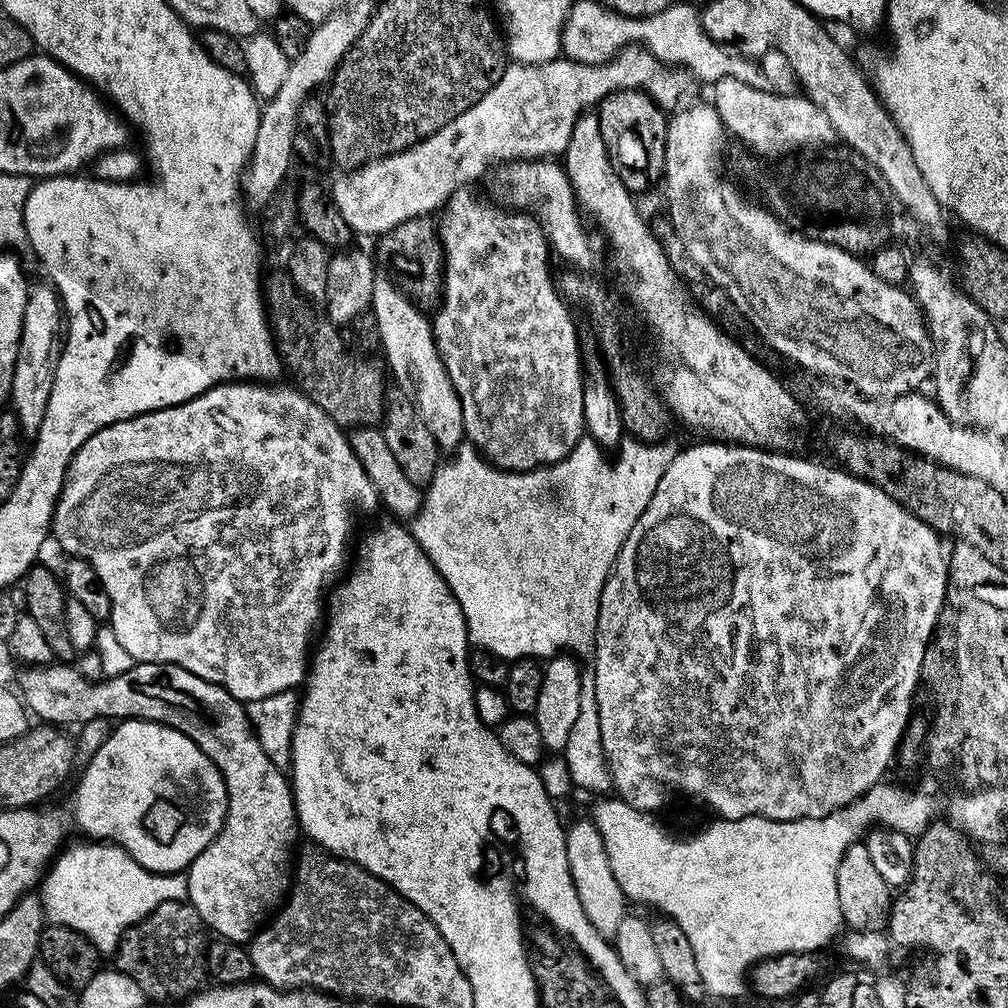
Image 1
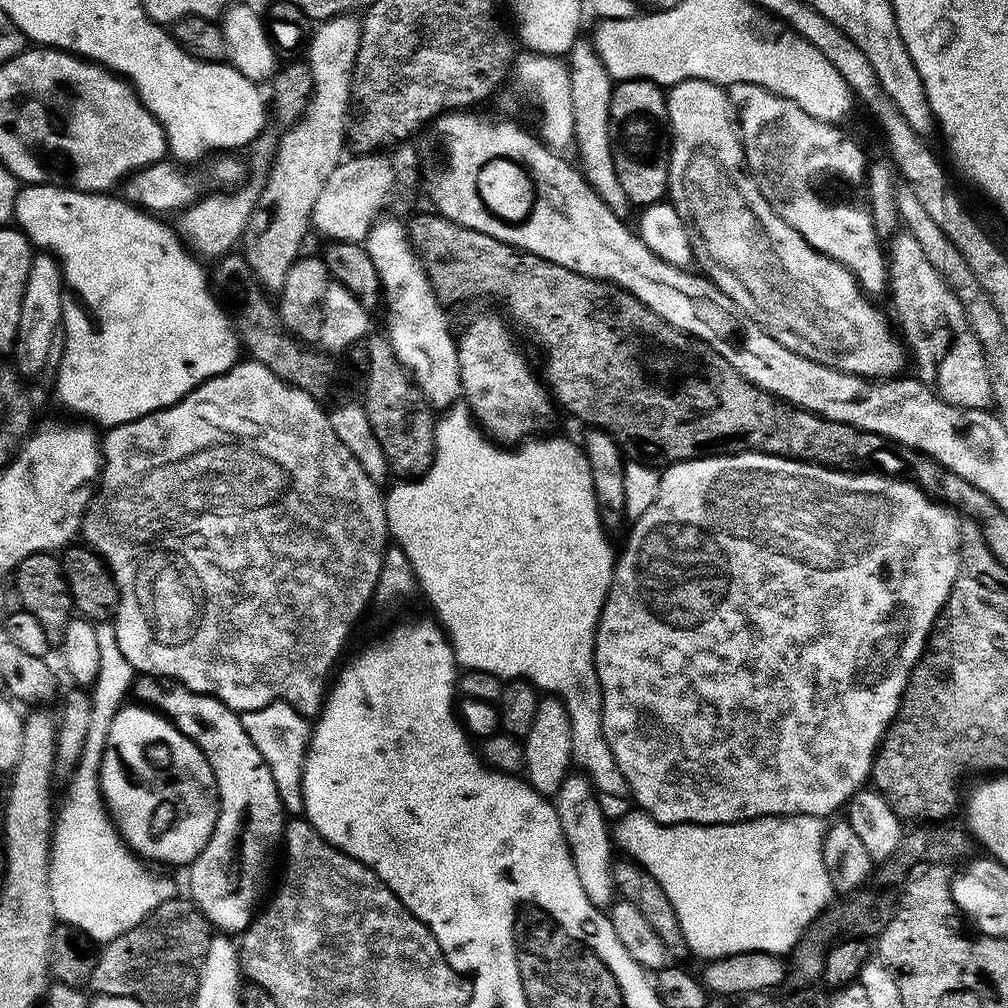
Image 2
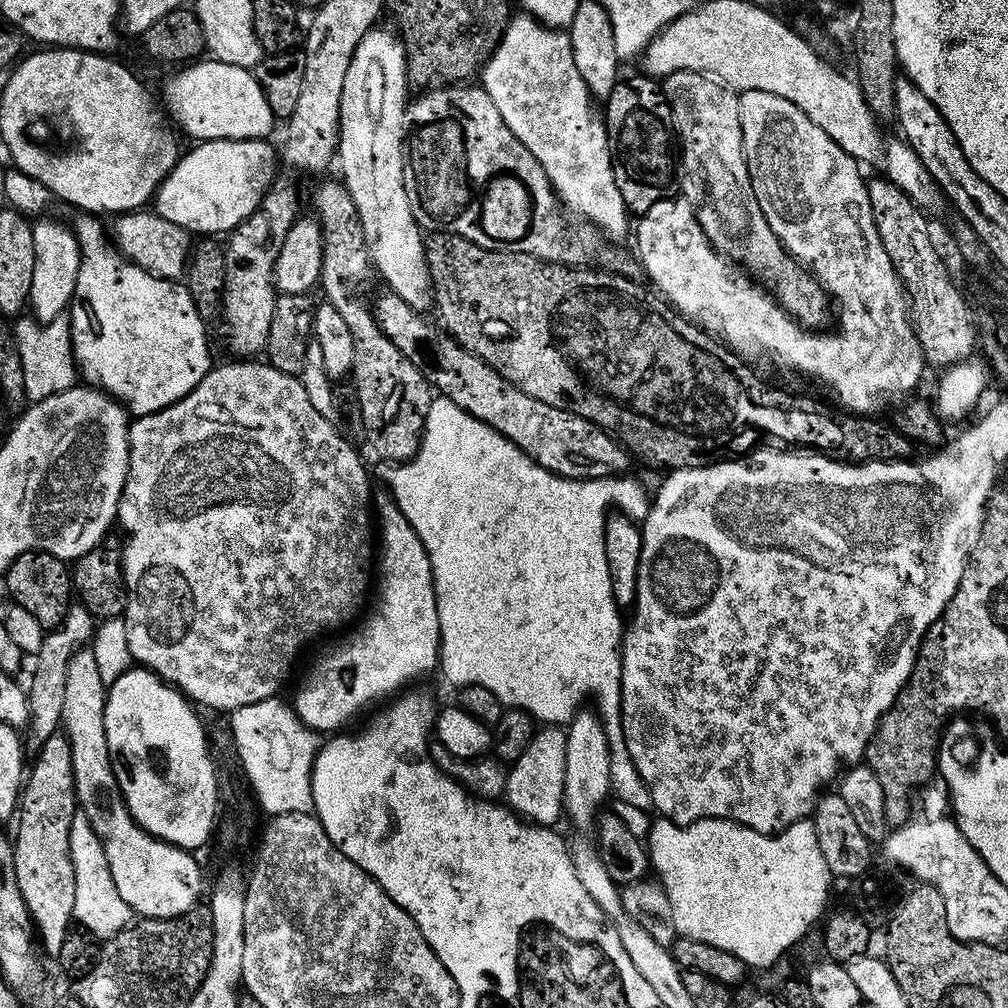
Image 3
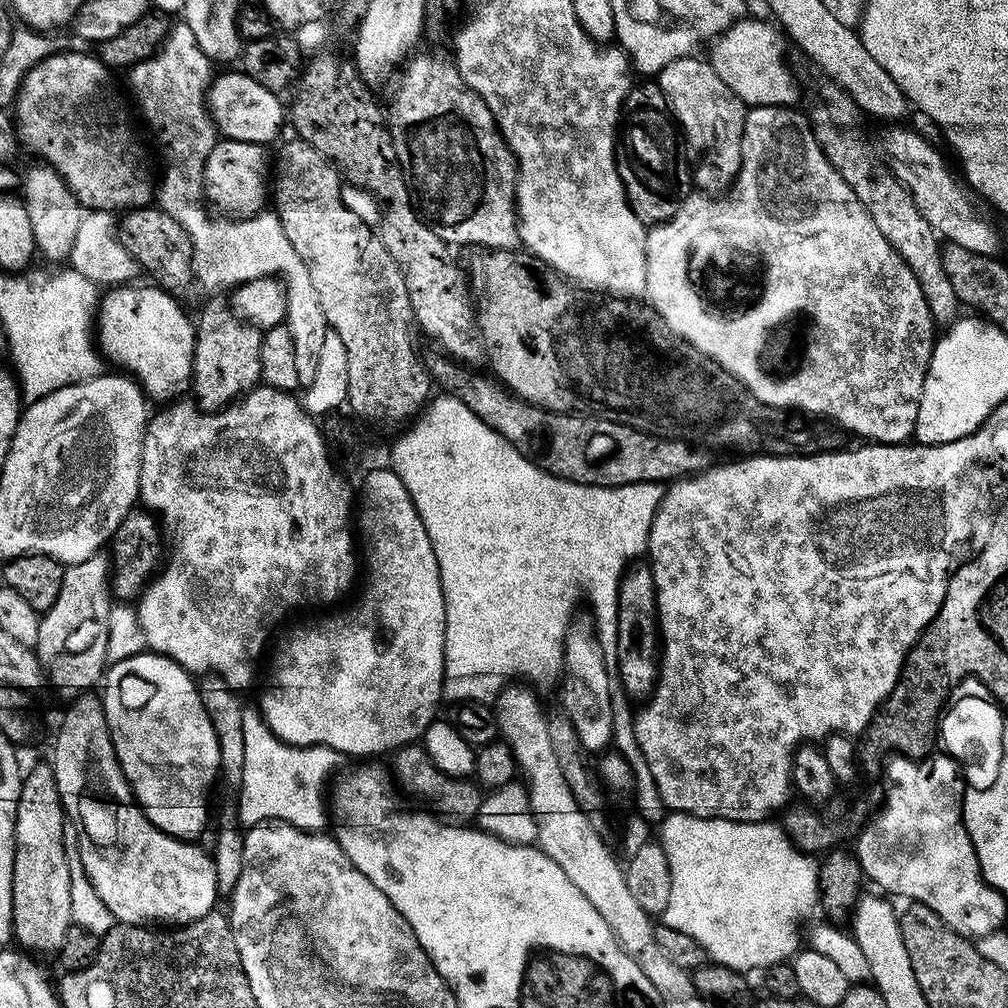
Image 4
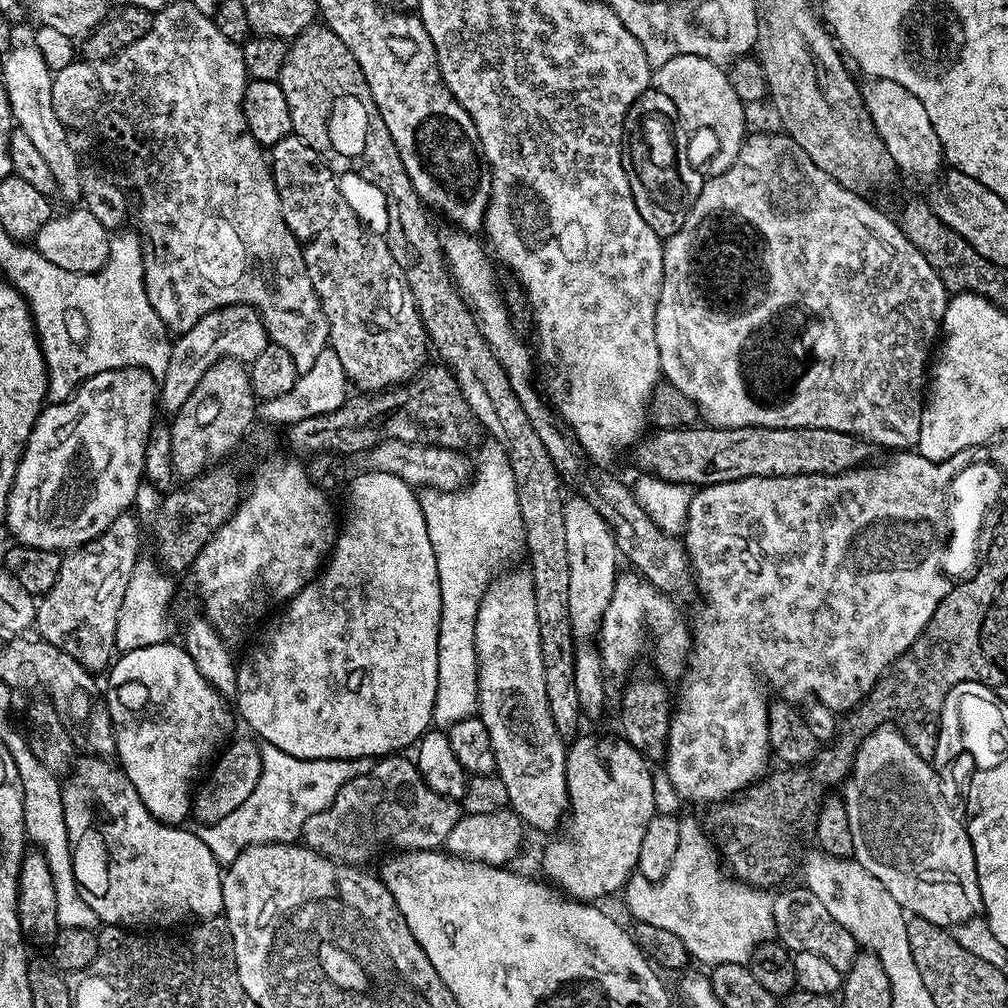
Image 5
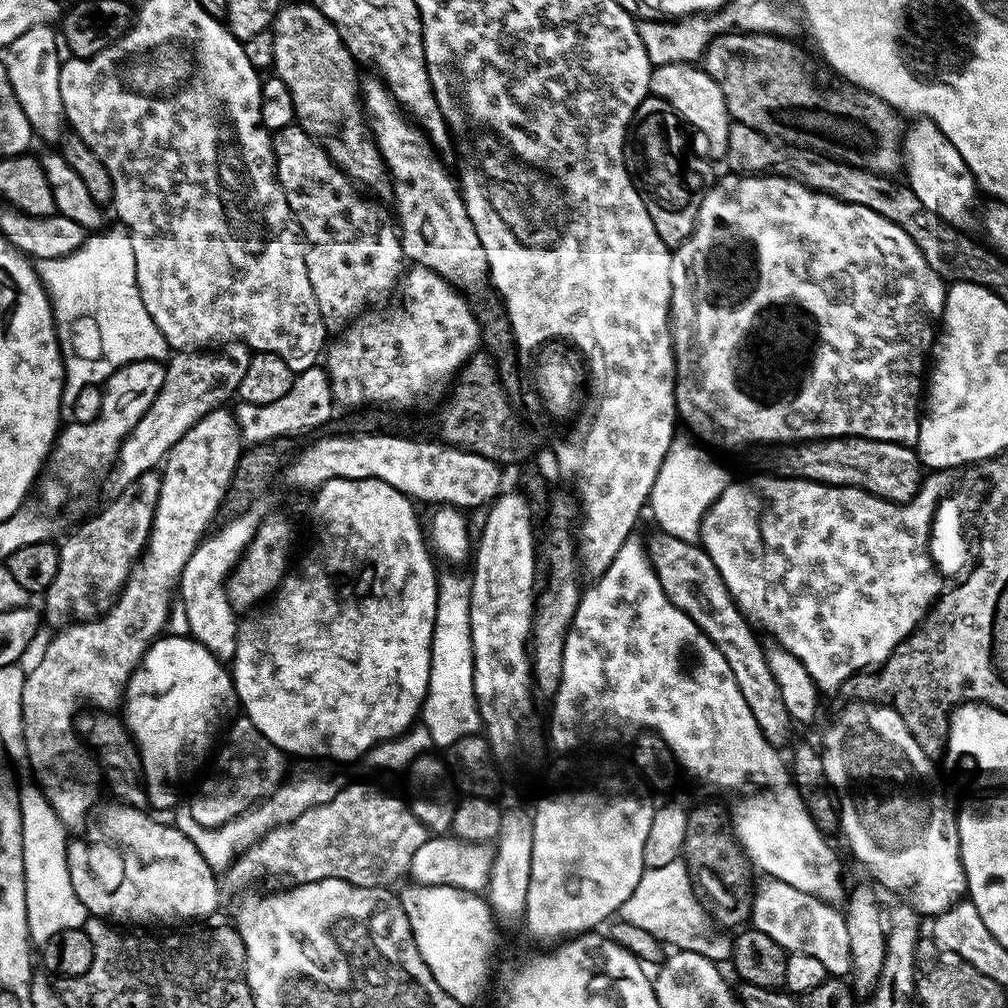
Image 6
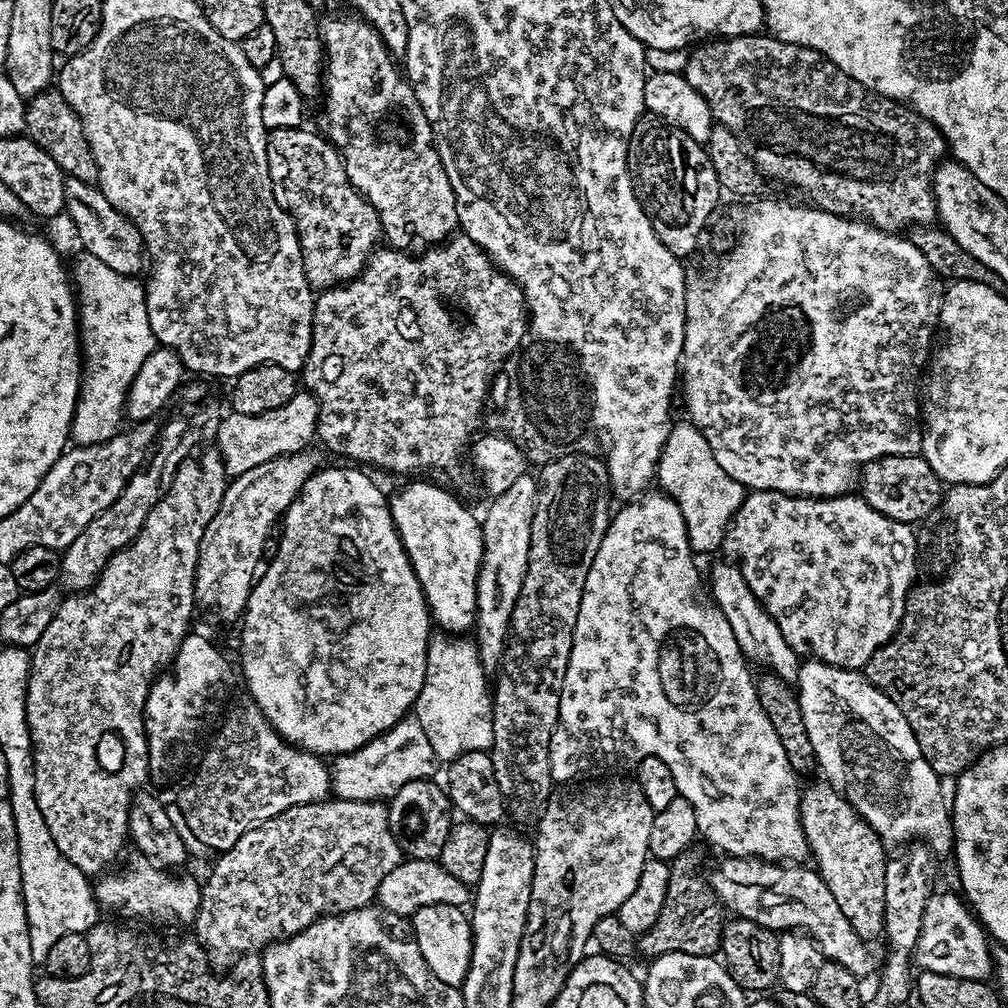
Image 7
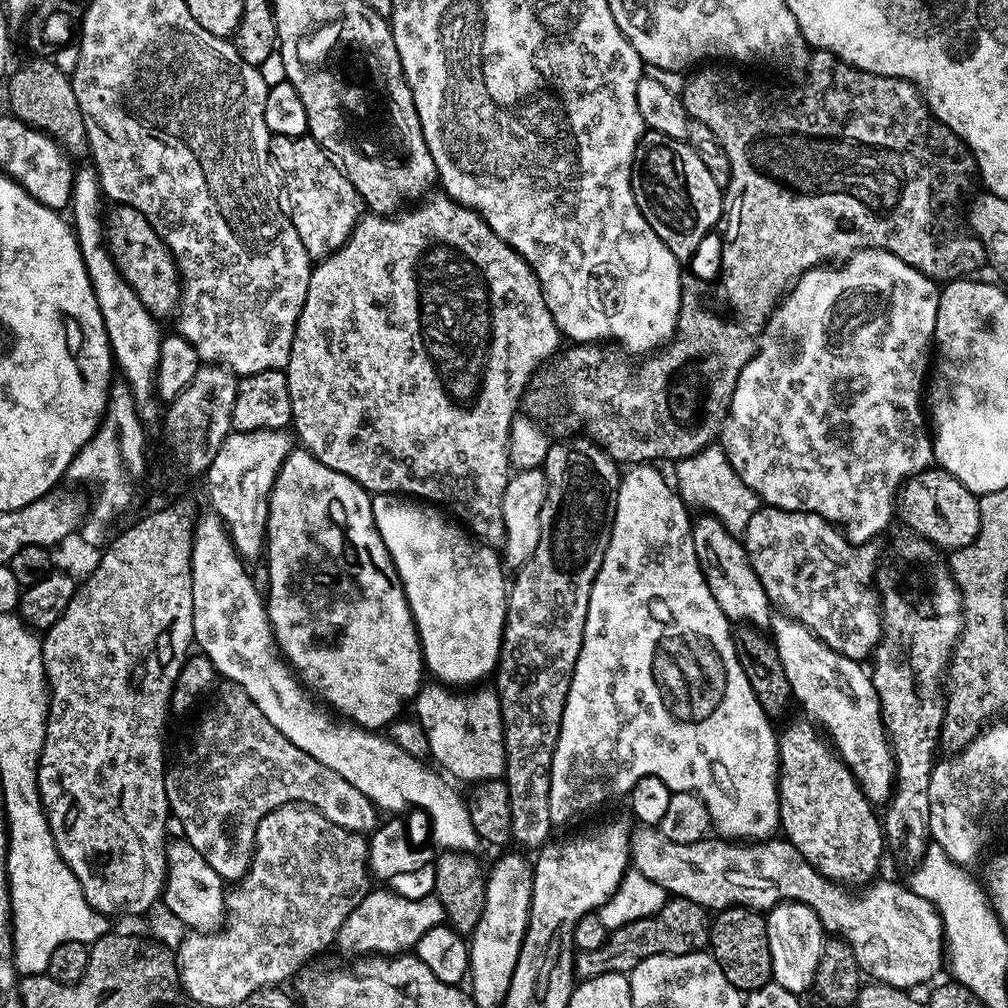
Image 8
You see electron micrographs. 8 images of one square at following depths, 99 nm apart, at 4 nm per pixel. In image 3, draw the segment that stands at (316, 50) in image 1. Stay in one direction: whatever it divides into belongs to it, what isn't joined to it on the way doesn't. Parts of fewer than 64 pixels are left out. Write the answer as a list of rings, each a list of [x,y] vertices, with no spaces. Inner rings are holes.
[[[137,210],[115,217],[110,224],[110,236],[121,256],[133,264],[142,266],[150,274],[161,276],[163,280],[179,281],[185,275],[193,251],[193,233],[180,228],[174,222],[162,218],[154,210]]]

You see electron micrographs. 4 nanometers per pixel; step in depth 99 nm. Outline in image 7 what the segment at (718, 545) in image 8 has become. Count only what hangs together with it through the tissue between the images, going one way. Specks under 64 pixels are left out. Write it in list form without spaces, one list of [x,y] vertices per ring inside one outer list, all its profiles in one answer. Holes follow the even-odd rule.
[[[733,561],[730,562],[716,562],[710,570],[710,586],[713,596],[711,599],[715,607],[730,623],[735,641],[738,642],[746,660],[754,664],[756,662],[760,664],[759,667],[778,674],[789,684],[795,683],[801,665],[799,653],[796,653],[786,642],[781,628],[770,617],[769,612],[754,598],[753,591],[747,585],[739,565]]]

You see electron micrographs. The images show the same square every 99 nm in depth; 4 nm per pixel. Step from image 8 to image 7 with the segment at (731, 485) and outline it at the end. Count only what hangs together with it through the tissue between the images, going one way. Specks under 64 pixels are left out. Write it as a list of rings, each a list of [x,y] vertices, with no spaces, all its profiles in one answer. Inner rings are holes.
[[[690,422],[683,423],[673,423],[660,463],[656,465],[656,476],[658,484],[660,480],[659,487],[682,512],[693,553],[712,552],[725,543],[727,528],[742,506],[746,489],[718,466],[714,450],[710,450],[710,442],[706,442],[704,435]]]

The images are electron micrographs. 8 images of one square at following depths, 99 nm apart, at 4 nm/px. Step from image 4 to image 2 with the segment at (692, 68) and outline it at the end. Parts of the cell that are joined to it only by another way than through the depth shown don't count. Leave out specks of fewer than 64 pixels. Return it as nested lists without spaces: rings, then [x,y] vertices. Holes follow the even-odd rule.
[[[683,80],[667,89],[666,99],[668,102],[668,127],[672,130],[672,161],[668,167],[668,190],[666,196],[669,201],[672,199],[670,207],[678,210],[678,219],[686,230],[688,241],[692,247],[693,261],[697,265],[700,263],[699,271],[706,274],[707,278],[716,284],[718,290],[728,295],[758,327],[766,330],[775,341],[781,342],[782,346],[786,346],[792,353],[802,354],[803,357],[810,358],[819,364],[830,366],[843,372],[852,372],[856,376],[865,378],[899,377],[903,373],[900,371],[904,368],[906,348],[898,339],[890,320],[890,325],[888,325],[887,318],[868,301],[871,299],[866,295],[850,270],[846,270],[826,254],[811,248],[806,242],[806,238],[802,238],[802,234],[798,234],[798,230],[794,230],[786,222],[782,222],[782,218],[778,218],[778,214],[770,206],[770,202],[766,202],[766,198],[758,190],[755,180],[746,171],[744,142],[740,139],[740,121],[736,114],[736,107],[730,102],[727,91],[721,85],[709,80]]]

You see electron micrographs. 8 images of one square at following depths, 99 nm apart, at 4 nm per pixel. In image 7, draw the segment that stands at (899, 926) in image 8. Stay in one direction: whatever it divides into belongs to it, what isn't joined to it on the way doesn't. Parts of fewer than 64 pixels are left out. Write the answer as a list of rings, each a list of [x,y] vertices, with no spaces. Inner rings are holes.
[[[725,855],[724,861],[710,872],[710,887],[715,890],[725,909],[733,917],[758,922],[779,934],[785,930],[803,930],[820,947],[825,960],[846,966],[850,974],[861,978],[875,973],[878,956],[871,952],[869,941],[854,934],[854,926],[846,922],[846,914],[838,910],[834,894],[826,886],[820,873],[811,867],[789,866],[784,862],[761,860],[754,856],[739,858]],[[936,890],[926,902],[922,932],[914,953],[915,963],[926,972],[987,981],[994,972],[993,945],[984,925],[976,919],[971,907],[957,896],[952,892]]]

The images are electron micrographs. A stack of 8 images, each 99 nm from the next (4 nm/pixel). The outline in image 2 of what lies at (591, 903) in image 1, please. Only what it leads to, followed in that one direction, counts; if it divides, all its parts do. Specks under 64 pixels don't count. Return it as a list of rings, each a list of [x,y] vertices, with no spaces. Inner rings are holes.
[[[570,774],[554,797],[556,813],[562,822],[562,834],[568,843],[568,849],[578,870],[578,882],[586,890],[586,898],[597,906],[613,903],[612,862],[614,859],[614,836],[610,831],[610,820],[604,817],[604,808],[596,797],[597,789],[591,780],[583,774]]]

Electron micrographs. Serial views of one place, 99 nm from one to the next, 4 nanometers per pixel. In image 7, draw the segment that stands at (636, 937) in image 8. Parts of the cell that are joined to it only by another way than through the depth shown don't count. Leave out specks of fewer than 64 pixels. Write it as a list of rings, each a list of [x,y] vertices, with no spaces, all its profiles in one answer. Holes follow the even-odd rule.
[[[699,847],[688,848],[670,861],[668,889],[662,902],[662,910],[654,926],[639,933],[639,955],[655,958],[662,954],[681,952],[695,956],[715,957],[720,952],[720,939],[726,923],[726,909],[720,897],[710,887],[709,881],[700,873]]]

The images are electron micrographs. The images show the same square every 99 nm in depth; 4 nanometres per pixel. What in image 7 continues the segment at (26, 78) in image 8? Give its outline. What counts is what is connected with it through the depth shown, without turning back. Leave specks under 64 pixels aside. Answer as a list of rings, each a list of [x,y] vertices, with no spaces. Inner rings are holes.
[[[45,90],[31,97],[27,106],[24,132],[28,139],[42,146],[42,150],[46,150],[46,154],[50,154],[54,162],[58,162],[65,174],[70,174],[87,184],[96,184],[98,166],[94,162],[90,142],[86,142],[86,130],[82,130],[82,122],[78,114],[74,114],[70,102],[66,102],[66,98],[62,98],[58,90]]]

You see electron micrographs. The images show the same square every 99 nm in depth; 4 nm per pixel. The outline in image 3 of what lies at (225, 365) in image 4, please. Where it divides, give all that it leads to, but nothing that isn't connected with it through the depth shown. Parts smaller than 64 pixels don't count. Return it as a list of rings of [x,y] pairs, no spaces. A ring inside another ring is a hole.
[[[283,178],[277,179],[268,193],[262,198],[262,202],[239,226],[227,233],[228,245],[223,245],[224,258],[224,298],[223,317],[224,336],[228,339],[228,348],[236,358],[252,358],[255,352],[264,352],[264,347],[270,334],[270,318],[274,318],[274,306],[276,305],[277,290],[274,283],[276,275],[276,263],[278,254],[282,250],[282,242],[286,242],[286,234],[296,223],[300,212],[300,200],[296,197],[296,188],[287,184]]]

